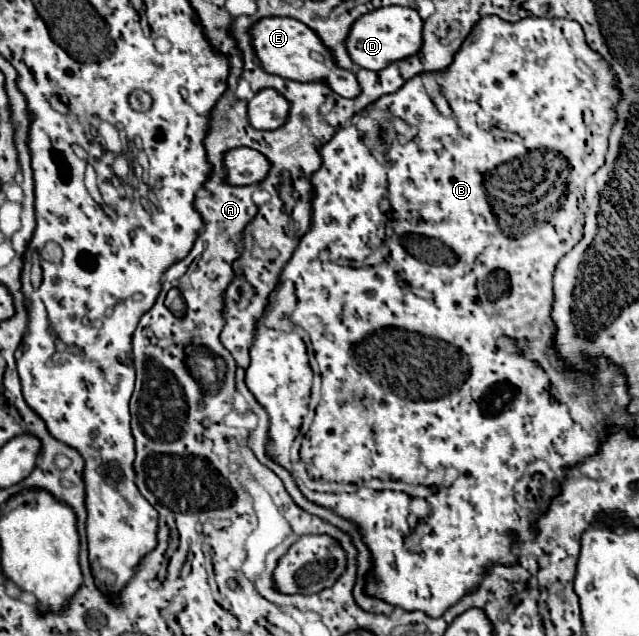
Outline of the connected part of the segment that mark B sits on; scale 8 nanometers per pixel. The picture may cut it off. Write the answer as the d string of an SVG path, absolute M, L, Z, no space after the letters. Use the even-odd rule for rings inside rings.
M485 16L473 28L469 38L463 42L463 46L455 54L449 70L445 70L441 76L437 74L437 80L441 80L441 92L453 110L453 118L445 118L435 110L435 104L431 102L427 92L419 86L419 78L407 80L395 94L387 94L377 102L377 108L387 108L393 116L399 116L405 122L419 128L419 134L409 144L393 146L389 150L385 164L377 162L373 152L363 142L363 134L357 130L355 124L349 124L349 126L337 130L337 134L321 148L323 164L311 178L311 182L315 186L313 226L301 238L297 250L293 252L291 260L287 262L287 266L283 268L283 274L281 274L283 278L289 278L295 282L297 308L293 312L293 322L301 324L303 330L309 332L315 357L305 346L303 338L295 332L277 332L277 330L259 332L251 346L251 366L247 368L247 376L245 376L249 390L253 392L257 402L263 408L267 408L267 414L271 420L269 454L281 466L287 468L298 488L309 500L313 500L325 508L331 508L333 512L341 514L347 520L357 522L359 528L363 530L363 538L365 538L367 546L371 548L371 554L375 560L373 576L367 582L367 592L377 598L383 598L385 602L399 606L403 610L423 610L425 614L429 614L433 618L441 616L449 606L453 606L457 600L461 600L461 596L465 592L475 590L487 566L497 564L497 562L499 564L515 562L515 558L511 556L511 550L509 550L511 548L509 532L515 530L519 540L529 540L535 536L529 530L529 512L523 510L515 500L515 484L525 474L527 466L533 464L535 460L545 460L559 481L565 474L565 470L597 452L597 438L591 432L587 432L581 424L573 422L569 408L555 398L557 396L555 390L549 390L549 374L535 362L531 344L541 334L549 332L549 326L553 326L553 320L549 316L551 300L553 300L553 284L551 284L553 270L555 270L555 264L559 262L559 258L565 256L583 236L583 216L587 210L583 186L585 186L585 180L589 176L593 176L599 166L603 166L609 130L615 122L613 104L619 100L619 92L615 88L615 76L611 74L609 64L603 62L601 56L595 54L585 44L583 30L575 20L561 20L561 18L553 18L553 20L551 18L523 18L513 24L513 22L501 20L499 16ZM513 158L517 158L517 238L509 238L501 232L499 222L497 222L491 202L489 202L489 194L485 190L485 176L491 170L495 170L499 164L505 164ZM387 194L391 198L391 206L395 208L393 216L399 222L393 222L391 216L381 214L379 206ZM383 244L385 244L385 256L383 256L381 264L371 264L371 266L363 266L363 268L355 268L349 264L349 262L363 262L369 254L373 254L373 250L381 248ZM493 270L509 272L509 280L511 280L509 296L505 296L497 302L489 302L485 298L485 278ZM431 336L445 340L445 342L429 342ZM449 468L455 468L457 471L450 473L447 471ZM373 478L403 480L407 484L425 484L425 486L429 486L429 489L423 485L406 485L407 494L393 492L393 490L373 490L373 488L365 486L365 482L373 480ZM395 596L407 598L407 600L395 600Z

